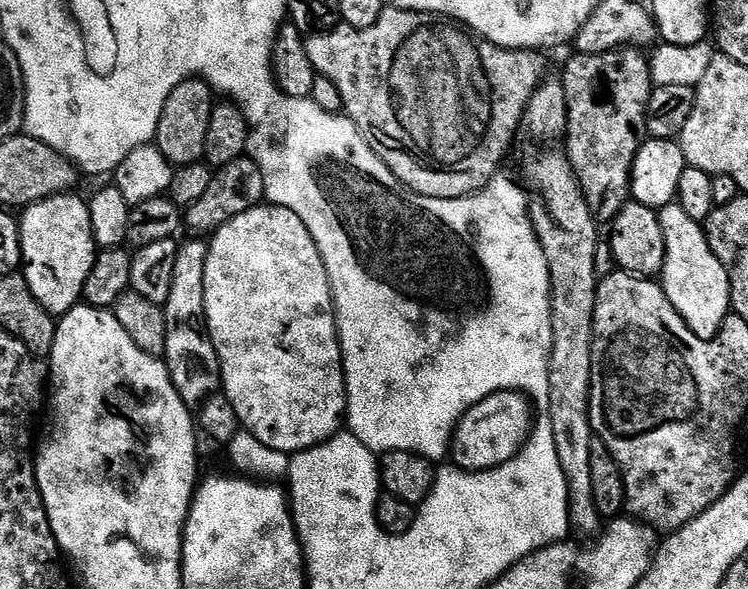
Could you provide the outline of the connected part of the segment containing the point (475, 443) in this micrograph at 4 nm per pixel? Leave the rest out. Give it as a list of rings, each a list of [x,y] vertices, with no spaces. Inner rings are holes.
[[[495,392],[486,397],[464,414],[456,425],[456,431],[452,434],[452,447],[450,460],[457,468],[465,468],[467,472],[485,472],[487,468],[497,468],[506,462],[510,462],[519,454],[523,445],[529,438],[533,428],[534,409],[529,397],[523,392]]]

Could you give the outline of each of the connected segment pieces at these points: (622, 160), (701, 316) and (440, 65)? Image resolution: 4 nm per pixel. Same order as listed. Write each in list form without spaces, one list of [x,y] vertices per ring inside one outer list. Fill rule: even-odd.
[[[631,46],[615,48],[613,52],[602,54],[572,54],[564,68],[562,79],[568,107],[566,155],[572,167],[572,175],[580,184],[585,202],[592,209],[598,210],[599,219],[611,222],[623,210],[624,205],[629,203],[632,163],[646,136],[648,103],[654,89],[649,76],[649,57],[641,49]]]
[[[673,202],[659,209],[660,225],[666,242],[666,258],[662,273],[662,287],[666,298],[678,310],[680,317],[696,337],[713,340],[720,333],[725,318],[731,313],[732,291],[730,278],[710,250],[701,221],[690,218],[679,203]]]
[[[385,7],[382,18],[374,22],[366,30],[352,28],[349,24],[341,23],[339,26],[328,30],[320,30],[309,35],[306,40],[308,46],[308,57],[313,68],[321,77],[324,76],[336,87],[340,100],[344,103],[343,111],[349,120],[353,120],[358,130],[370,142],[374,154],[390,166],[390,170],[398,177],[401,184],[408,187],[411,192],[416,192],[426,198],[442,198],[443,200],[457,200],[463,196],[473,196],[475,192],[481,192],[488,183],[497,175],[500,163],[508,152],[516,132],[521,131],[524,111],[528,108],[530,98],[535,94],[538,87],[545,79],[544,56],[540,50],[529,50],[527,48],[503,48],[494,42],[477,36],[475,32],[453,22],[445,17],[437,16],[431,12],[411,12],[405,8]]]

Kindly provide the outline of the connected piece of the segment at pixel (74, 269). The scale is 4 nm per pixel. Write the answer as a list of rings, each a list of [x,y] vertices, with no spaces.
[[[77,194],[51,196],[39,200],[37,204],[29,204],[23,209],[24,217],[19,217],[20,246],[22,249],[22,275],[30,286],[34,298],[42,302],[47,312],[59,318],[66,312],[72,311],[81,303],[84,287],[90,278],[90,270],[94,270],[94,262],[98,255],[96,237],[92,235],[92,210],[91,207]]]

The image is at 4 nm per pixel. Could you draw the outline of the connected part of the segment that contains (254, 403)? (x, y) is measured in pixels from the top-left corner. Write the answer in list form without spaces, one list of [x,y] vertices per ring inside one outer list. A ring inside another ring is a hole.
[[[261,206],[238,214],[238,218],[216,229],[208,244],[208,257],[204,271],[204,299],[208,314],[208,330],[212,333],[212,340],[216,343],[216,353],[222,365],[223,395],[227,396],[228,401],[234,406],[241,425],[252,432],[254,438],[258,438],[258,441],[273,447],[274,450],[295,454],[324,444],[341,431],[348,411],[348,389],[344,387],[344,362],[340,358],[340,342],[336,330],[336,306],[332,302],[332,283],[326,274],[322,254],[310,230],[306,230],[298,214],[285,208]]]

